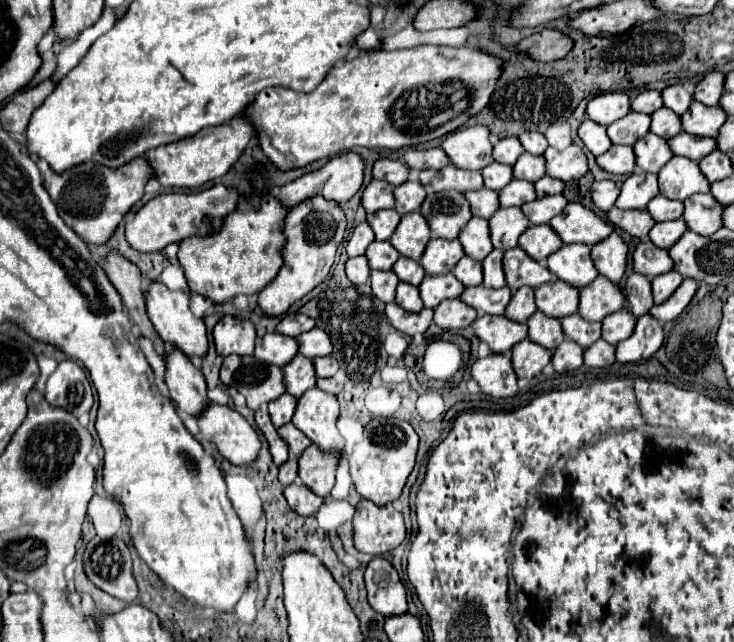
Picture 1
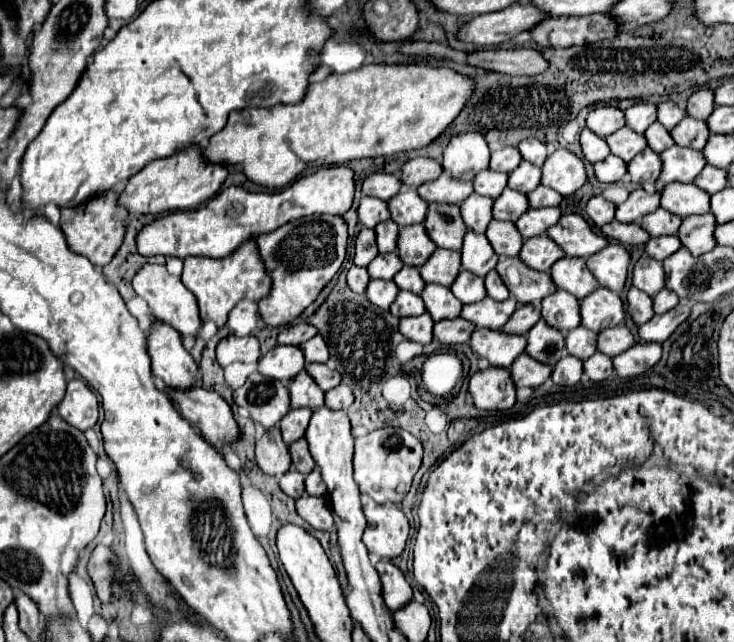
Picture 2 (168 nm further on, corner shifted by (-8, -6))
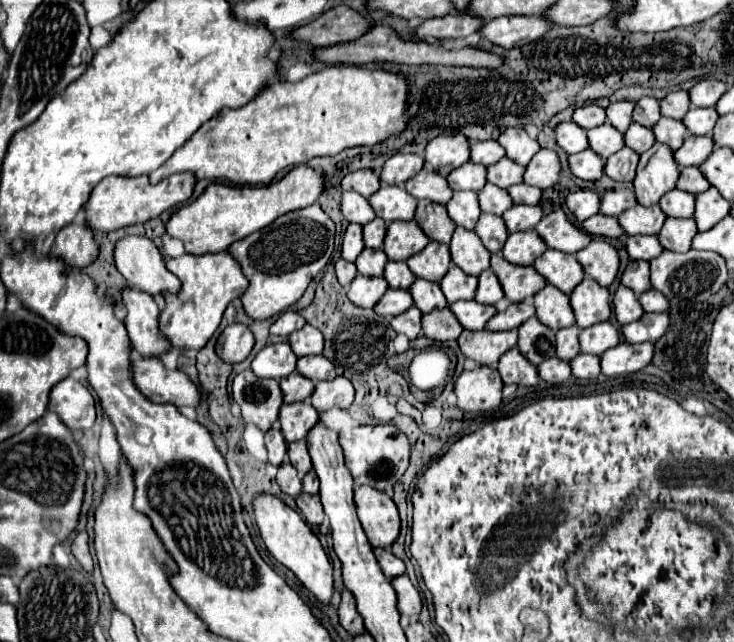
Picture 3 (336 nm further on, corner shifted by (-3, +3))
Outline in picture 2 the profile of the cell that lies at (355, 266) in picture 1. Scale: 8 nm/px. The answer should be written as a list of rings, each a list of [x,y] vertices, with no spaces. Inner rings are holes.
[[[351,266],[349,272],[347,272],[347,284],[349,288],[353,288],[357,294],[365,292],[367,286],[369,286],[369,274],[367,274],[367,268],[361,268],[361,266]]]

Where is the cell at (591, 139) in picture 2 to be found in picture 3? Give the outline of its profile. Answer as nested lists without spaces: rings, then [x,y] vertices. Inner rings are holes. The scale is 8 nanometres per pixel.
[[[572,121],[558,123],[554,127],[554,139],[556,139],[558,147],[562,147],[566,153],[580,153],[582,149],[588,149],[584,131]]]

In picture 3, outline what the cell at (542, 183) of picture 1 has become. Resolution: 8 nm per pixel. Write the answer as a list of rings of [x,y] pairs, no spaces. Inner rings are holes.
[[[518,183],[518,185],[512,185],[508,189],[508,195],[512,197],[514,205],[538,205],[538,201],[542,197],[542,191],[534,189],[532,185]]]

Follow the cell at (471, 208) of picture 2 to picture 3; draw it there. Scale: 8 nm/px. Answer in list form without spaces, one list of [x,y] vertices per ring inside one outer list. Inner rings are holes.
[[[468,191],[454,193],[452,199],[448,201],[446,209],[448,209],[450,219],[468,231],[474,229],[478,217],[480,217],[480,207],[476,205],[476,193],[468,193]]]

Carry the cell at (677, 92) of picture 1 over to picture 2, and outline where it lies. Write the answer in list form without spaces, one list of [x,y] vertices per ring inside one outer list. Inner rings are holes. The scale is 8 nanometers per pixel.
[[[667,100],[667,102],[661,102],[657,106],[657,120],[667,128],[667,130],[673,130],[683,118],[687,116],[685,108],[679,108],[675,102]]]

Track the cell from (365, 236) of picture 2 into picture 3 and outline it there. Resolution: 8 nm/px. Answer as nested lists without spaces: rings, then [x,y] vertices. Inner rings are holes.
[[[348,225],[344,239],[342,239],[342,257],[346,261],[356,261],[360,251],[364,249],[362,241],[362,225]]]

